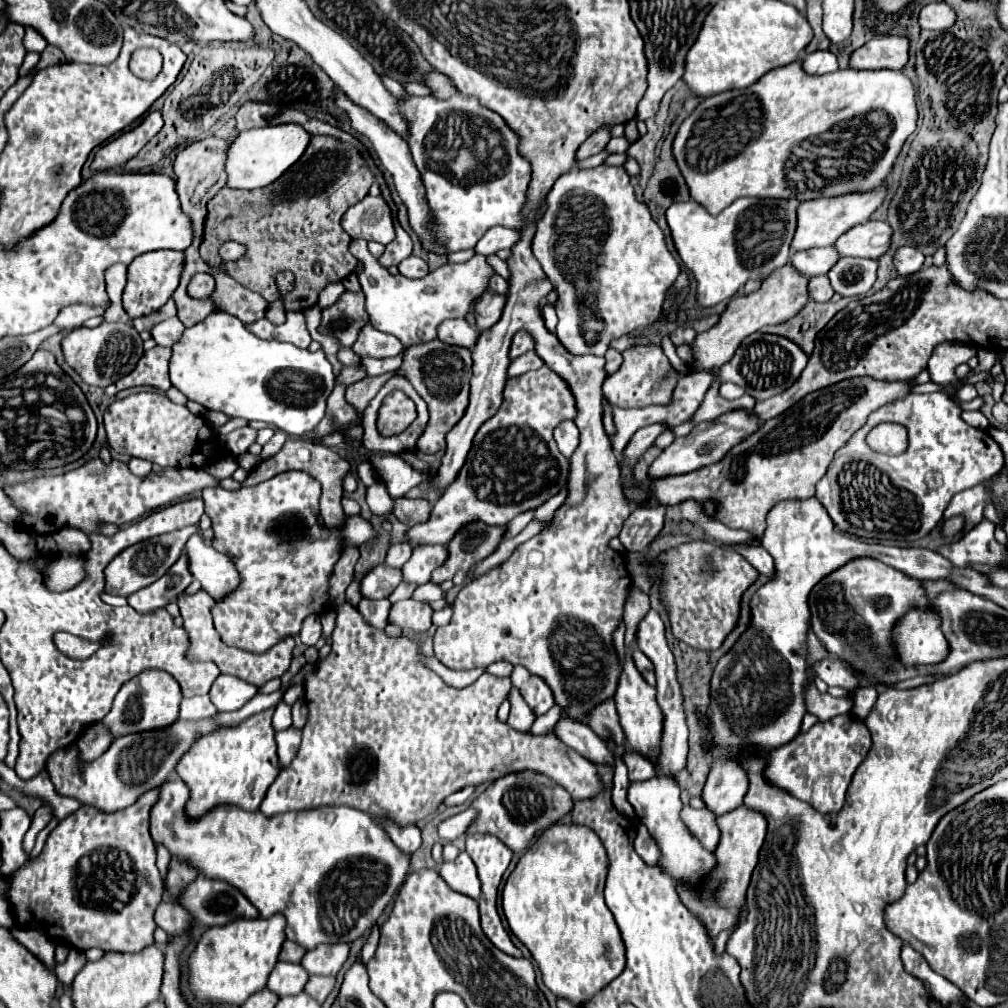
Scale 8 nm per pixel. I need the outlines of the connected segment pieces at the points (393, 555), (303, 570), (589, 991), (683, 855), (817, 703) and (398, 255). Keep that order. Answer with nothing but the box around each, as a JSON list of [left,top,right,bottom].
[[385,544,411,568],[203,470,377,652],[503,824,625,1006],[627,778,715,884],[805,676,851,720],[379,224,413,268]]

